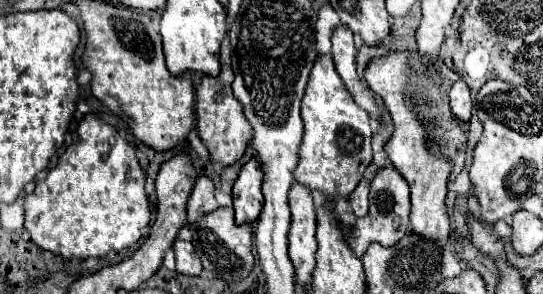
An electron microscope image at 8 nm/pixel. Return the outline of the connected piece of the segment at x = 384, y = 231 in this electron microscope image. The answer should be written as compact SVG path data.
M394 167L380 169L372 179L368 215L362 219L338 219L338 225L342 225L344 241L350 245L358 259L364 255L372 241L380 243L382 247L396 245L408 233L410 227L410 189L406 179Z

